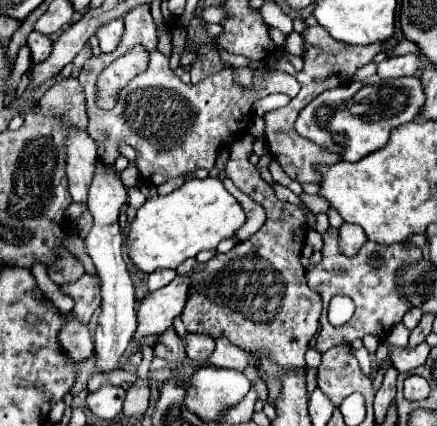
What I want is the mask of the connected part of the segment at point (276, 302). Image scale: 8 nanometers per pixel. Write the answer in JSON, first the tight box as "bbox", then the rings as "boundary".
{"bbox":[175,139,321,377],"boundary":[[[237,139],[237,141],[233,141],[233,145],[231,145],[231,151],[229,151],[229,159],[227,159],[227,163],[225,163],[225,175],[243,191],[243,193],[247,193],[253,201],[257,201],[257,203],[261,203],[263,205],[263,209],[265,209],[265,213],[267,213],[267,221],[265,221],[265,225],[255,233],[255,235],[251,235],[247,241],[241,241],[241,243],[237,243],[231,251],[227,251],[227,253],[217,253],[211,261],[207,261],[207,263],[193,263],[193,267],[189,267],[189,263],[185,261],[185,263],[181,263],[175,271],[177,271],[177,275],[185,275],[185,277],[189,277],[189,293],[187,293],[187,305],[185,305],[185,309],[183,309],[183,313],[181,313],[181,319],[183,319],[183,325],[185,325],[185,329],[189,331],[189,333],[207,333],[207,335],[211,335],[211,337],[219,337],[219,335],[225,335],[231,343],[235,343],[235,345],[239,345],[241,349],[245,349],[247,351],[247,355],[249,355],[249,365],[251,367],[255,367],[257,369],[257,373],[259,373],[259,377],[263,377],[261,375],[261,371],[259,371],[259,363],[257,363],[257,353],[263,353],[263,355],[267,355],[269,359],[273,359],[273,361],[277,361],[279,365],[283,365],[283,367],[289,367],[289,369],[303,369],[305,367],[305,351],[307,351],[307,347],[309,347],[309,341],[313,339],[313,335],[317,333],[317,329],[319,329],[319,315],[321,315],[321,297],[315,293],[315,291],[311,291],[309,287],[307,287],[307,281],[305,281],[305,269],[303,269],[303,265],[299,263],[299,257],[301,257],[301,249],[303,249],[303,243],[305,243],[305,233],[307,233],[307,217],[305,217],[305,213],[303,213],[303,209],[299,209],[297,205],[291,205],[291,203],[281,203],[277,197],[275,197],[275,193],[273,193],[273,189],[271,189],[271,185],[267,185],[263,179],[261,179],[261,175],[257,173],[257,169],[255,169],[255,165],[251,165],[249,163],[249,153],[253,151],[253,139]]]}

